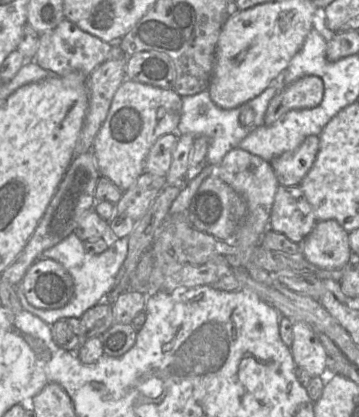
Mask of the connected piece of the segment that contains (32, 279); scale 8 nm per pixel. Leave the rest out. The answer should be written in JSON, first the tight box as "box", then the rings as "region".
{"box":[22,257,74,309],"region":[[[41,257],[26,271],[22,279],[27,301],[40,309],[64,307],[74,294],[71,275],[57,261]]]}

